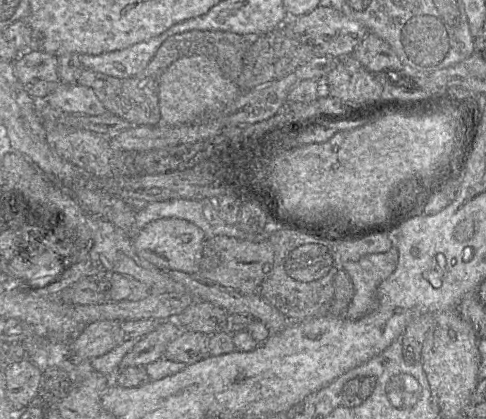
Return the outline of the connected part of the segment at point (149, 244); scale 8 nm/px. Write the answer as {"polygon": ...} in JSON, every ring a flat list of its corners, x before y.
{"polygon":[[178,218,154,220,144,226,134,237,136,255,161,270,177,270,198,274,206,235,195,224]]}

